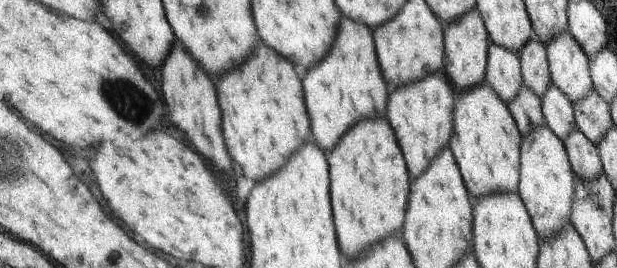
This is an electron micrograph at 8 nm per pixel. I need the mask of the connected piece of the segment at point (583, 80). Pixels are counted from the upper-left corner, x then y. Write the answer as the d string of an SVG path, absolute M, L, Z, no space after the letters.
M566 31L544 43L551 82L573 103L591 93L590 63L582 46Z

